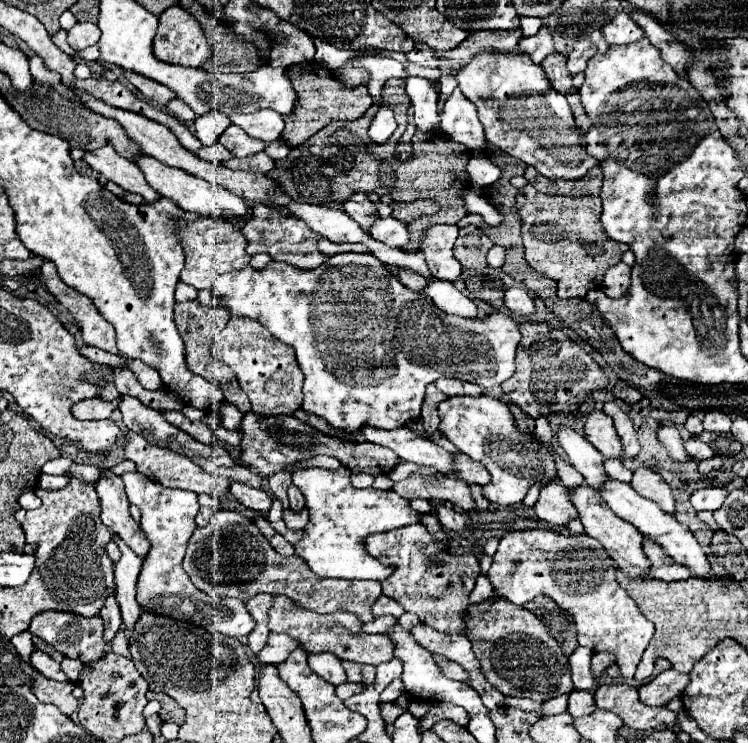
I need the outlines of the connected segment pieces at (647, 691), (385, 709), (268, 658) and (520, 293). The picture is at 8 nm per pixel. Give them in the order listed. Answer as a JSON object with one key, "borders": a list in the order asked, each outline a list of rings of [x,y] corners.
{"borders":[[[[666,670],[662,674],[658,674],[654,680],[650,680],[648,684],[640,686],[640,702],[646,706],[664,706],[668,700],[680,696],[684,692],[684,688],[688,686],[690,676],[684,674],[676,674],[676,670]]],[[[382,702],[382,704],[380,704],[380,714],[382,714],[384,724],[394,724],[394,720],[396,720],[402,712],[406,712],[406,708],[394,706],[392,702]]],[[[270,634],[268,644],[264,646],[264,650],[258,652],[258,660],[264,662],[264,664],[280,664],[298,646],[302,646],[302,644],[288,634]]],[[[506,288],[504,306],[506,310],[510,310],[514,316],[520,316],[520,318],[530,318],[536,312],[534,302],[524,288]]]]}

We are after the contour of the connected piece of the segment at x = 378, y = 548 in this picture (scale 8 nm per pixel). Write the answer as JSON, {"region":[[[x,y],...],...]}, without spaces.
{"region":[[[410,524],[398,530],[372,534],[364,540],[364,548],[370,556],[386,566],[394,568],[394,574],[382,582],[382,594],[402,604],[406,612],[420,616],[424,624],[444,634],[464,632],[464,610],[470,604],[468,596],[474,590],[476,576],[480,574],[480,564],[476,556],[464,554],[456,556],[442,550],[438,542],[432,540],[424,524]]]}

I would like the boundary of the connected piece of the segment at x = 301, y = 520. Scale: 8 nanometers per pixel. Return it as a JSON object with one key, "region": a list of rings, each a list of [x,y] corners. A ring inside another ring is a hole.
{"region":[[[288,508],[288,510],[282,512],[282,518],[284,518],[284,522],[286,522],[288,528],[300,530],[300,528],[304,528],[306,522],[308,522],[308,510],[304,510],[302,514],[296,514],[296,512],[292,512],[292,510]]]}

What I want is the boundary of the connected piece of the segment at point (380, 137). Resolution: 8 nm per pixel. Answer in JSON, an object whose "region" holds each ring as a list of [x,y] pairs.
{"region":[[[380,106],[378,114],[370,126],[370,138],[376,144],[384,144],[396,130],[396,120],[390,106]]]}

